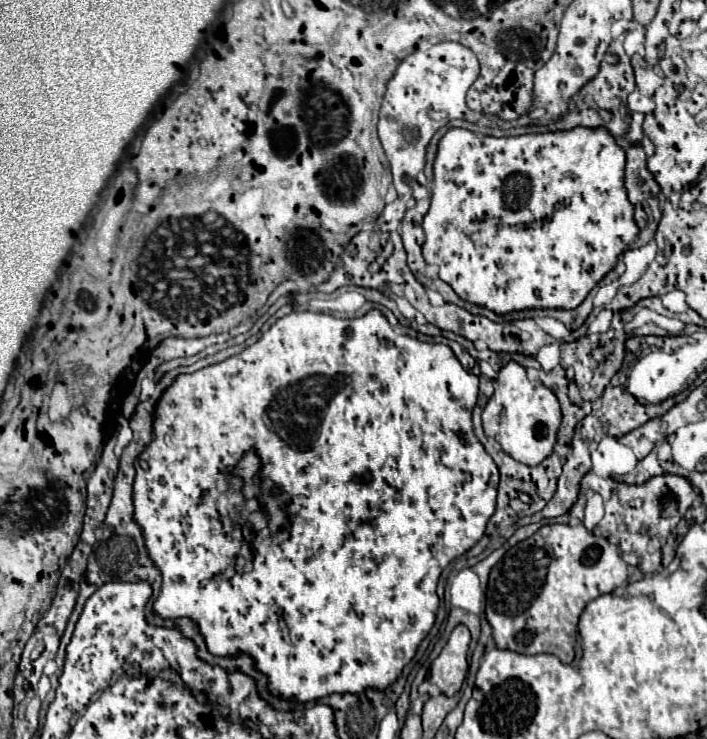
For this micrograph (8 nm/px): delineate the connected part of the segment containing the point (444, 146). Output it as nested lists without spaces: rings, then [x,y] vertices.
[[[573,127],[567,131],[545,131],[545,133],[529,133],[519,137],[477,137],[467,129],[449,129],[437,147],[437,157],[433,163],[435,173],[435,189],[431,197],[431,207],[423,219],[425,243],[423,257],[429,265],[439,267],[439,277],[451,285],[451,289],[465,301],[489,307],[497,315],[505,315],[511,311],[523,309],[575,309],[583,303],[587,293],[601,281],[605,273],[609,273],[623,253],[625,247],[633,243],[639,233],[639,227],[633,219],[633,203],[627,197],[625,189],[625,151],[617,145],[613,135],[605,127]]]

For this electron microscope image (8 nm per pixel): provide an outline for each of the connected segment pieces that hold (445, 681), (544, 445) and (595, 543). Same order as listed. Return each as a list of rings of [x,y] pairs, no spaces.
[[[457,625],[443,647],[441,655],[433,661],[429,671],[429,683],[437,685],[445,695],[453,697],[467,675],[467,649],[471,633],[465,625]]]
[[[509,361],[495,379],[495,393],[483,409],[485,435],[495,439],[505,453],[525,465],[537,465],[551,455],[561,423],[559,401],[541,381],[529,381],[525,367]]]
[[[545,525],[529,539],[511,547],[505,557],[491,569],[487,585],[487,621],[493,627],[493,637],[499,649],[535,655],[553,653],[561,663],[573,663],[577,643],[577,623],[585,605],[601,593],[611,593],[623,585],[629,575],[629,565],[623,561],[619,545],[609,543],[607,537],[593,535],[585,525]]]

